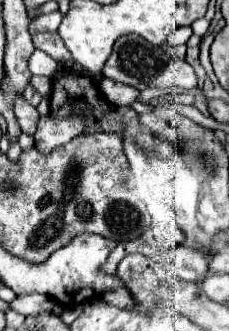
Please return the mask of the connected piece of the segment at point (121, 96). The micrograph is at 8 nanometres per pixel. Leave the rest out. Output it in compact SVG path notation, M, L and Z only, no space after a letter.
M107 78L101 80L101 94L115 106L129 106L131 102L137 100L139 92L131 86L125 86L125 84L117 84L117 82L111 82Z

